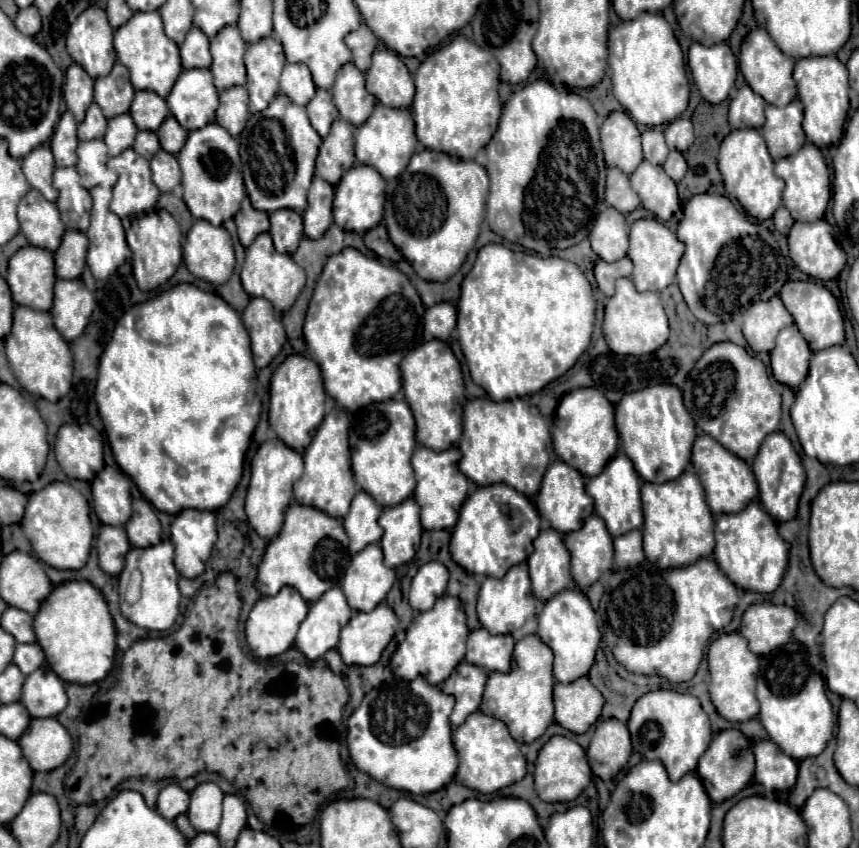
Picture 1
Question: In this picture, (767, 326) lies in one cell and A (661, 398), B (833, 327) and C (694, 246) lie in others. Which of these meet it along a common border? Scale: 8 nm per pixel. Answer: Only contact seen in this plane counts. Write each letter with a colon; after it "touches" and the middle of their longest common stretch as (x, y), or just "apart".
A: apart
B: touches (786, 308)
C: touches (757, 301)

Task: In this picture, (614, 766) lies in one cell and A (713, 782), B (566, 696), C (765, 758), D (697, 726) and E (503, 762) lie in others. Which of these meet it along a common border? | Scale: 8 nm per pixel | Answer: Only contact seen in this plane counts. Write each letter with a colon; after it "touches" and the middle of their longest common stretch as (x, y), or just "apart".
A: apart
B: touches (594, 725)
C: apart
D: touches (629, 735)
E: apart

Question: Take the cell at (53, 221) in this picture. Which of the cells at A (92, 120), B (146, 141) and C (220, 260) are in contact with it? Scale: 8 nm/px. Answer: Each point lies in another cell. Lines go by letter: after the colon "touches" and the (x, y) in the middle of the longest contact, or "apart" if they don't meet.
A: apart
B: apart
C: apart

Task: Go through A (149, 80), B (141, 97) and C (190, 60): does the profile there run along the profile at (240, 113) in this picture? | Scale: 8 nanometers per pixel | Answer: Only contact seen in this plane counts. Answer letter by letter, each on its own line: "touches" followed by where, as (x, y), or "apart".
A: apart
B: apart
C: apart

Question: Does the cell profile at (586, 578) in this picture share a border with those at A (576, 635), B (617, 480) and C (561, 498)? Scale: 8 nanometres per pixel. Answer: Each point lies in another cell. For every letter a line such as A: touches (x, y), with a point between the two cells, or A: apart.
A: touches (579, 588)
B: touches (605, 524)
C: touches (581, 525)

